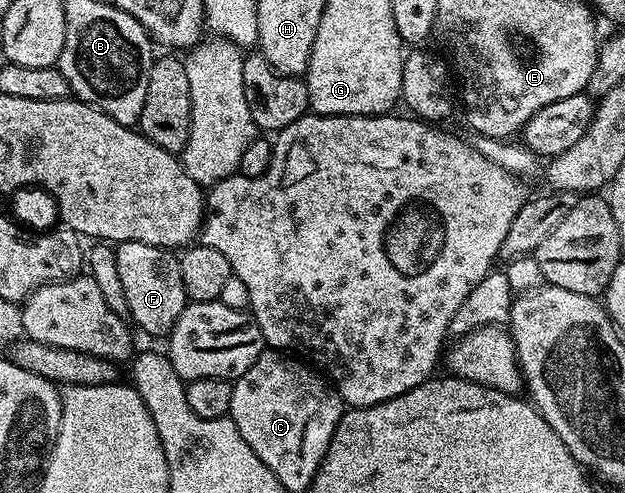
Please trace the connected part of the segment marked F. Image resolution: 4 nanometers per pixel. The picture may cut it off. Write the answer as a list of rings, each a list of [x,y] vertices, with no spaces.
[[[143,241],[118,243],[115,250],[119,278],[123,281],[123,293],[127,297],[128,318],[134,324],[137,322],[149,335],[168,336],[187,302],[180,258],[172,250],[143,245]]]

